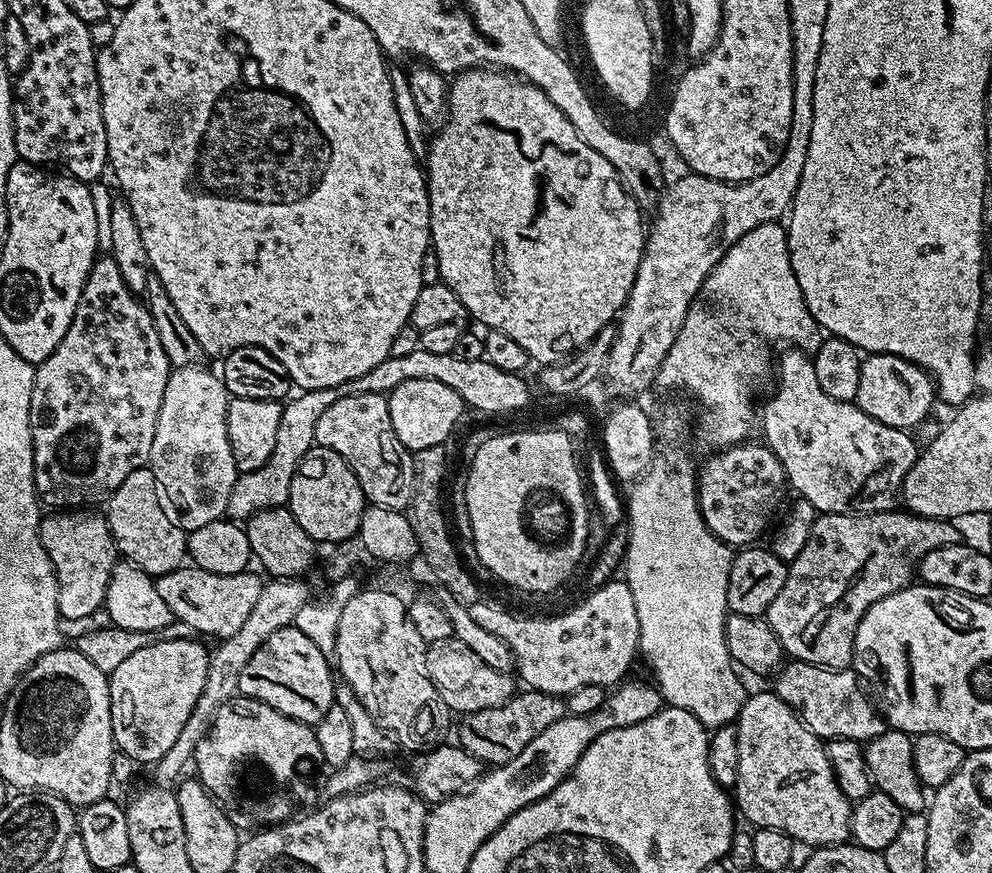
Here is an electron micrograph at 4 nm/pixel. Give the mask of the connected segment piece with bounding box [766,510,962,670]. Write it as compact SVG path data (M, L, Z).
M896 511L863 514L826 512L817 515L810 538L806 538L806 546L802 546L802 554L788 564L786 582L778 598L770 602L766 613L768 625L774 630L781 649L787 655L789 652L792 660L804 660L807 664L820 664L833 670L847 669L852 662L854 634L866 610L870 610L874 602L913 583L921 558L930 554L930 550L961 543L962 536L953 521Z

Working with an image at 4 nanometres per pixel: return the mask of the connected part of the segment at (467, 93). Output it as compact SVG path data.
M491 66L467 69L448 84L448 102L446 119L439 125L440 133L431 137L427 145L426 179L428 182L428 201L430 202L431 247L436 252L436 264L440 267L439 279L461 299L465 313L471 315L488 330L502 330L502 334L514 338L522 350L526 350L529 361L537 365L560 364L575 356L581 348L594 340L595 336L607 324L619 317L626 298L634 286L638 274L640 259L644 257L646 243L646 224L640 221L642 209L624 189L620 176L574 130L570 118L546 98L538 85L504 70Z

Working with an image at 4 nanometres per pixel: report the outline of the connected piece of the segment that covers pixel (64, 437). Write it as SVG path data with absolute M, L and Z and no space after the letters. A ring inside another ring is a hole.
M104 254L93 264L88 281L82 286L82 294L78 298L78 306L74 310L74 318L70 322L70 330L66 330L66 338L58 342L54 354L46 358L36 368L34 386L30 394L30 430L32 431L32 457L34 458L34 478L36 479L36 495L45 505L53 504L56 510L68 510L73 506L92 506L95 500L103 501L112 495L122 482L126 482L126 474L145 467L152 459L154 446L154 430L162 410L162 398L166 394L166 382L170 365L166 358L166 350L162 350L162 342L158 338L158 330L152 321L152 313L148 311L145 301L122 282L122 273L112 261L111 255Z

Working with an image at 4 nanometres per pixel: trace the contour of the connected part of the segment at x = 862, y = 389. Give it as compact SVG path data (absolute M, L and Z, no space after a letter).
M874 352L861 359L858 394L854 403L870 418L891 428L912 430L915 424L920 424L927 418L932 403L937 403L937 400L933 377L914 362L885 352Z

